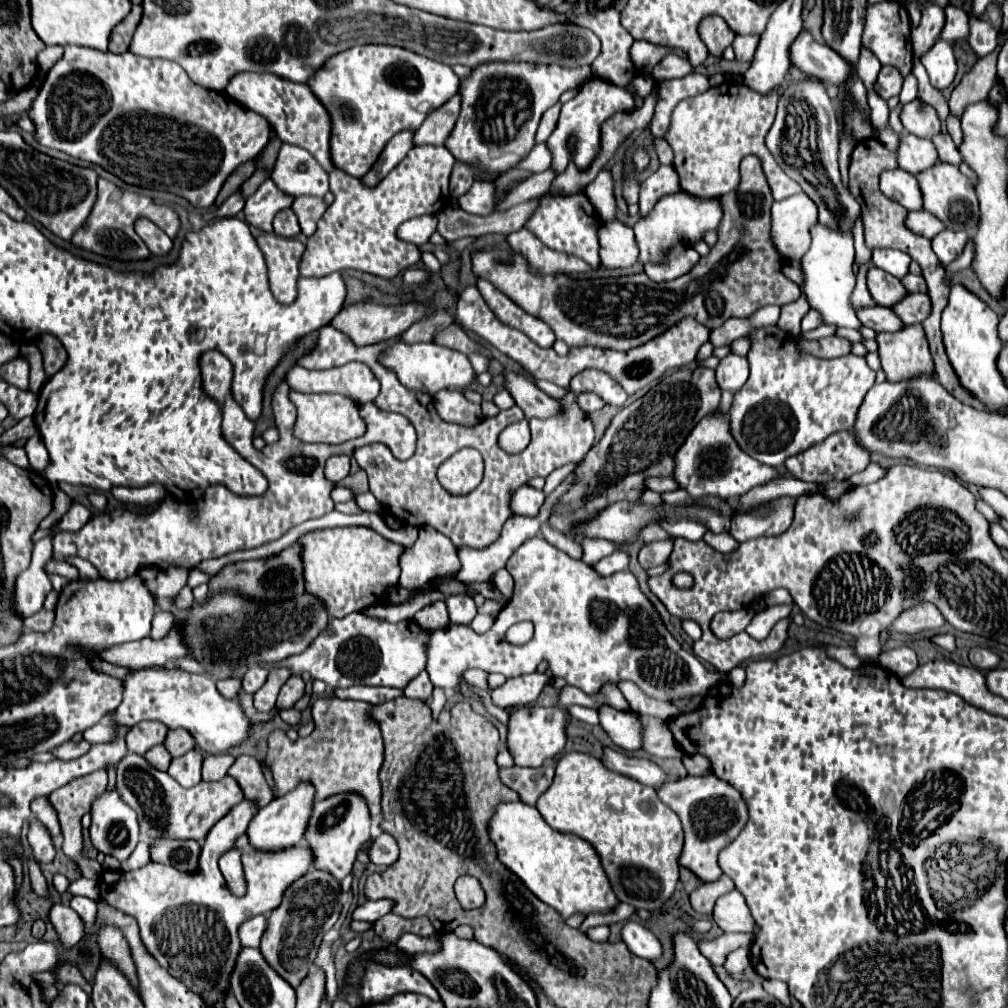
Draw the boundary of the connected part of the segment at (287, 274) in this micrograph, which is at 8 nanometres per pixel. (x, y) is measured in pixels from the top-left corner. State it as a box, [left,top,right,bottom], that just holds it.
[258,234,304,304]

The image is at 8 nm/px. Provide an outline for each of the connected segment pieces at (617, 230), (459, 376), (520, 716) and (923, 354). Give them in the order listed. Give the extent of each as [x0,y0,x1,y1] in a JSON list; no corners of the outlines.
[[598,220,638,268],[382,342,476,396],[506,686,586,768],[878,324,934,380]]

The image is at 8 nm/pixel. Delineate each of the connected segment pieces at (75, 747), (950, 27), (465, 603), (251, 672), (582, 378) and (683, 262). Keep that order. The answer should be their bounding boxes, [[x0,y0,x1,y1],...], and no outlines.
[[52,740,92,760],[940,4,970,42],[446,596,476,626],[242,666,268,694],[570,368,628,406],[644,244,700,282]]

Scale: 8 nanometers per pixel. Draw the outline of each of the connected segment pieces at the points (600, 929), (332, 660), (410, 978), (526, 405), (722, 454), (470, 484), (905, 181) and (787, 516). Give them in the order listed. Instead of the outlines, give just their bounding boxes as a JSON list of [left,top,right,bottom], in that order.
[[586,926,610,942],[270,612,428,688],[360,962,440,1004],[504,370,558,418],[672,410,778,500],[438,448,482,494],[880,170,922,210],[730,498,794,542]]

